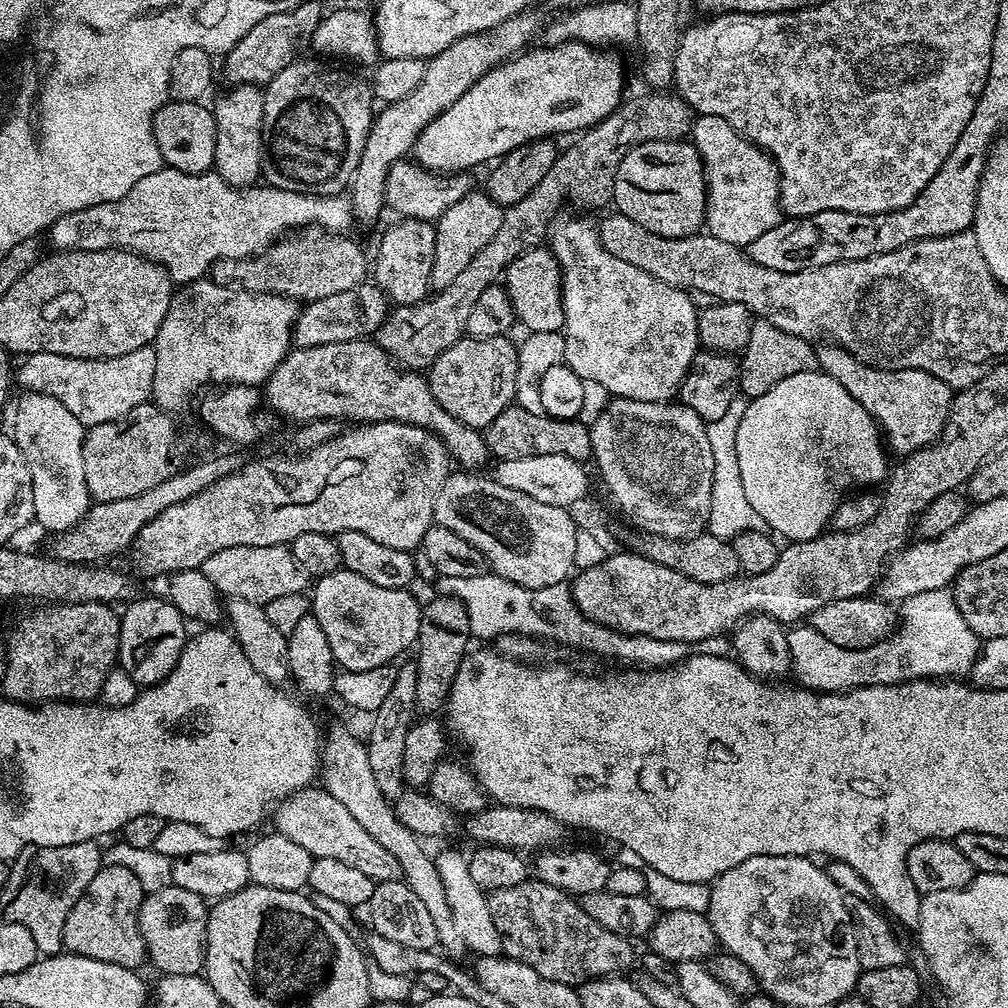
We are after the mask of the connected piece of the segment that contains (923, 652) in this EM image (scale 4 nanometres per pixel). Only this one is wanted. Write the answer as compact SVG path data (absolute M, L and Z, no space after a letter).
M948 588L925 590L903 600L902 606L907 610L899 613L898 627L882 642L869 648L836 650L834 646L834 656L830 656L830 660L840 666L824 666L814 658L814 629L811 626L793 627L788 632L789 658L791 671L800 679L797 681L813 692L849 692L851 688L875 684L963 677L963 672L965 675L976 661L982 640L966 626L966 618L962 618L962 610L958 610L951 591Z

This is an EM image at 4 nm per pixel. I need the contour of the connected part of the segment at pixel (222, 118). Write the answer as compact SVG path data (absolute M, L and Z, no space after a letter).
M238 84L227 90L229 92L218 97L212 108L212 117L216 119L214 171L232 187L247 189L262 176L264 93L254 84Z

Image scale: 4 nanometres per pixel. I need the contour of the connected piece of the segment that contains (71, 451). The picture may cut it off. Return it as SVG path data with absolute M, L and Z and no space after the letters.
M29 391L22 395L14 414L12 437L30 468L35 521L49 533L64 532L75 527L92 505L82 463L86 426L52 395Z

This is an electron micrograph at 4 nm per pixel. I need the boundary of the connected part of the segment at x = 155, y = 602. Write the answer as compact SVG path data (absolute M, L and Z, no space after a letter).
M148 596L145 600L136 598L127 605L128 609L123 609L120 618L120 655L118 657L119 667L123 668L126 674L130 676L139 686L151 686L161 684L170 674L182 654L184 645L189 639L190 632L184 629L186 619L182 613L176 616L178 610L175 604L168 599L156 596Z

